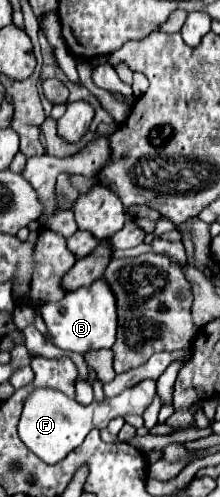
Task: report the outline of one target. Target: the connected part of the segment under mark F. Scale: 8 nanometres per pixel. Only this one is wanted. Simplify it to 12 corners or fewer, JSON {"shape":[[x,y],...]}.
{"shape":[[156,381],[80,405],[38,389],[24,403],[18,433],[54,465],[94,427],[142,415]]}

